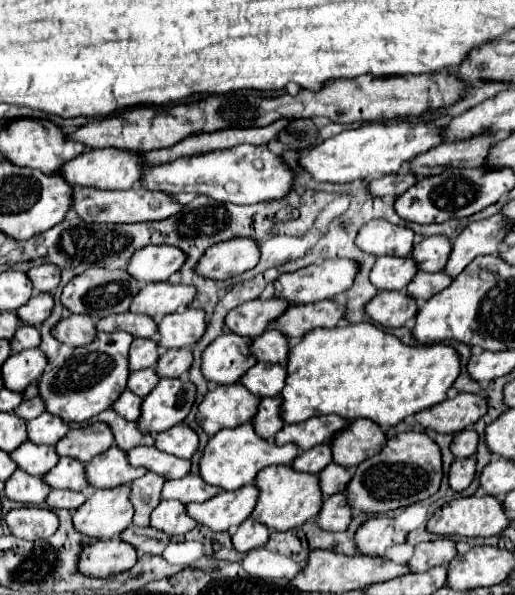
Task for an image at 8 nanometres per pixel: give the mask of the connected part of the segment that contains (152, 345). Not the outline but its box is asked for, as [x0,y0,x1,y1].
[130,339,158,369]

